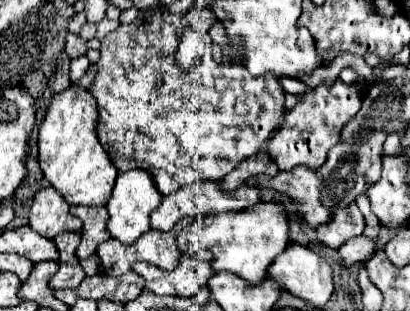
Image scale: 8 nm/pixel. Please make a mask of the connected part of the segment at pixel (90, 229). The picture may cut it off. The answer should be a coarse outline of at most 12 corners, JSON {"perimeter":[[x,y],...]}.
{"perimeter":[[70,206],[84,222],[78,258],[88,258],[110,238],[104,206]]}

